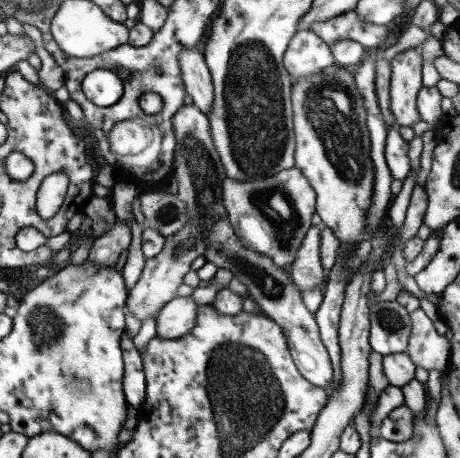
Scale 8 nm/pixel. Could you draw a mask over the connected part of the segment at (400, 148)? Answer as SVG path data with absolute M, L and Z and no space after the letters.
M385 127L384 159L393 179L403 179L410 170L408 165L408 142L400 138L397 128Z

